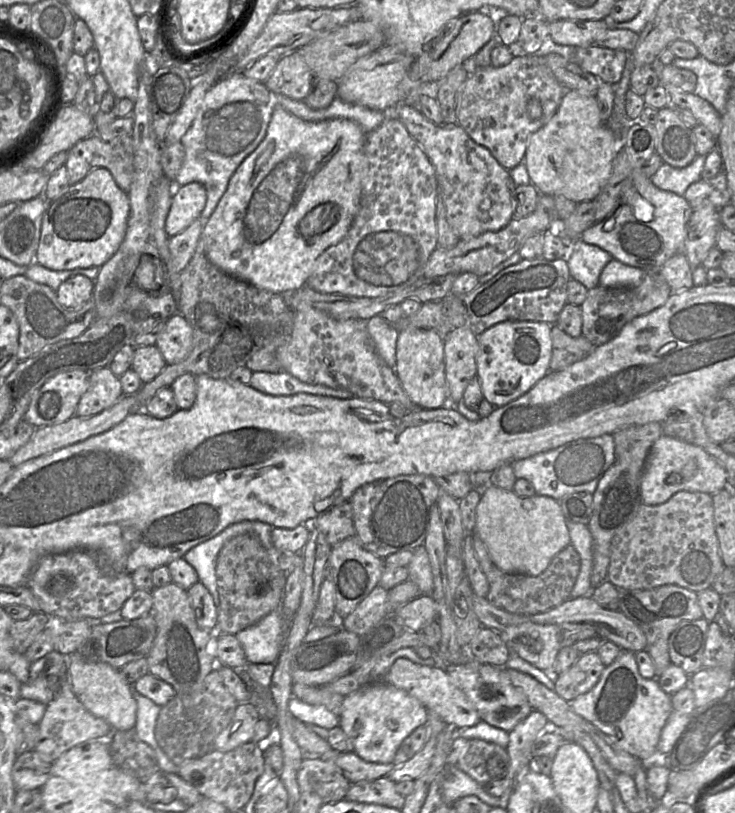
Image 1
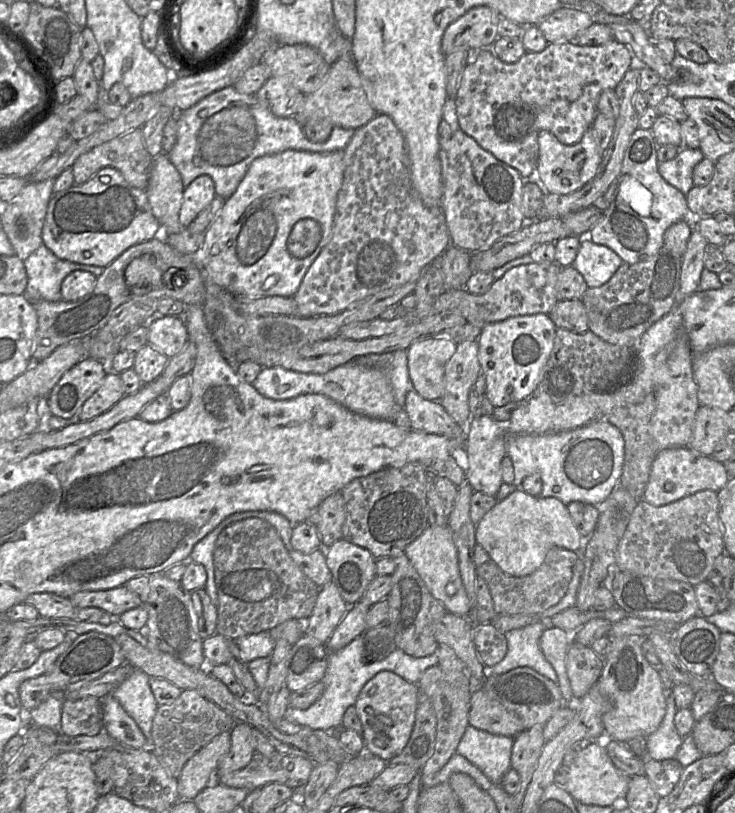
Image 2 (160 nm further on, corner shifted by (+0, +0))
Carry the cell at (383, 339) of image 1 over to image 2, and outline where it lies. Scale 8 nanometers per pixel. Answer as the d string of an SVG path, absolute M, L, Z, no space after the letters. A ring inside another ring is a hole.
M406 350L368 354L357 357L350 362L374 368L384 373L392 387L395 402L399 407L405 407L408 392L414 390L408 373Z

